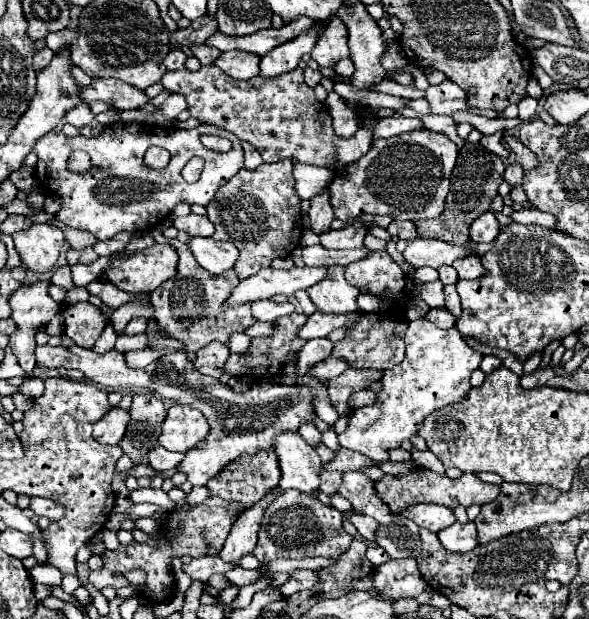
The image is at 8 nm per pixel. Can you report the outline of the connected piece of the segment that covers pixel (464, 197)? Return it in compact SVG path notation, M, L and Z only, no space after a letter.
M466 144L456 160L456 166L450 176L450 192L446 198L446 210L434 220L418 220L416 230L418 238L436 238L448 244L466 244L470 242L470 224L490 210L492 198L498 194L498 186L504 180L502 160L484 150L480 144Z

